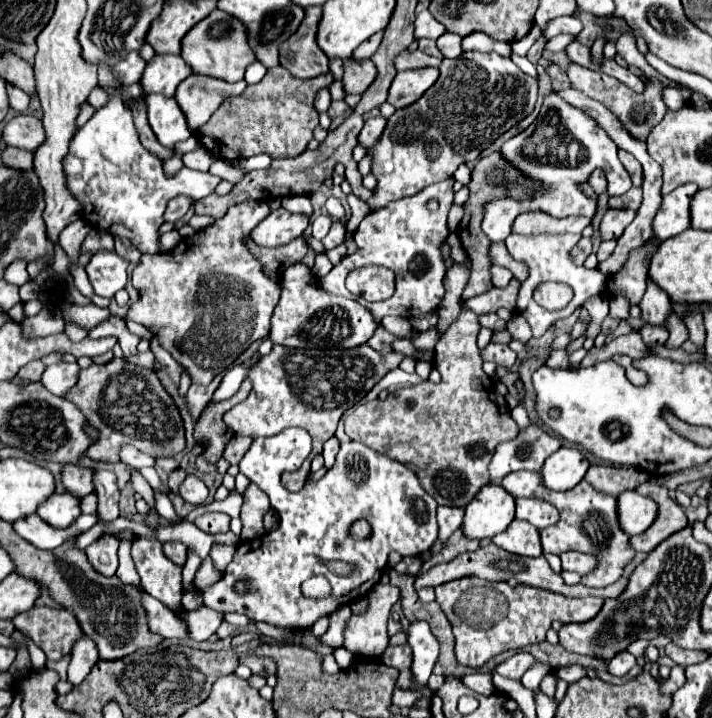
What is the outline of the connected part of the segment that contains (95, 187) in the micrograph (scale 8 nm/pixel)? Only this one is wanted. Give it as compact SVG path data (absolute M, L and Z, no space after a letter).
M117 95L109 97L109 103L95 111L95 115L77 129L75 137L71 139L69 153L63 159L63 171L67 173L67 189L77 197L77 201L83 205L83 219L93 225L97 231L107 231L115 237L129 239L141 253L159 253L157 229L163 223L163 211L167 207L167 201L175 195L187 195L193 201L203 199L215 191L221 177L215 177L211 173L203 173L197 169L183 167L175 175L165 175L163 171L163 159L159 159L155 153L147 151L137 137L131 111L123 105L123 99Z

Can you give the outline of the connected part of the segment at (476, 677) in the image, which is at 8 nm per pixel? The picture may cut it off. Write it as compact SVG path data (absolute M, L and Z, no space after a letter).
M475 672L470 675L465 675L463 684L475 692L490 696L494 692L495 686L492 683L492 675L490 673Z

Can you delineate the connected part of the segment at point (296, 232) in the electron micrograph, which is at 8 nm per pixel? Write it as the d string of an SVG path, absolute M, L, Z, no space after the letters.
M279 207L271 211L263 219L263 223L259 223L251 231L251 237L261 247L281 247L299 237L307 229L307 225L309 217L303 217L299 213L289 213Z

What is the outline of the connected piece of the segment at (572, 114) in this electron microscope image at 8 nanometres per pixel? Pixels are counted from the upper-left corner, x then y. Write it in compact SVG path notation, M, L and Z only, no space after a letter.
M551 91L545 97L539 117L525 131L505 141L499 153L509 165L519 169L523 177L539 183L539 189L535 189L531 199L499 197L483 207L485 213L481 229L491 241L507 239L507 235L511 233L511 223L517 217L517 213L529 209L541 209L553 217L573 215L573 217L591 219L595 215L597 201L587 197L581 191L581 185L587 183L587 177L595 171L595 167L601 167L605 171L606 179L609 181L609 197L619 197L632 187L630 175L621 165L617 157L617 147L609 139L609 135L601 127L597 127L597 123L591 117L587 117L581 109L575 109L569 103L565 103L561 97L557 97L555 91Z

